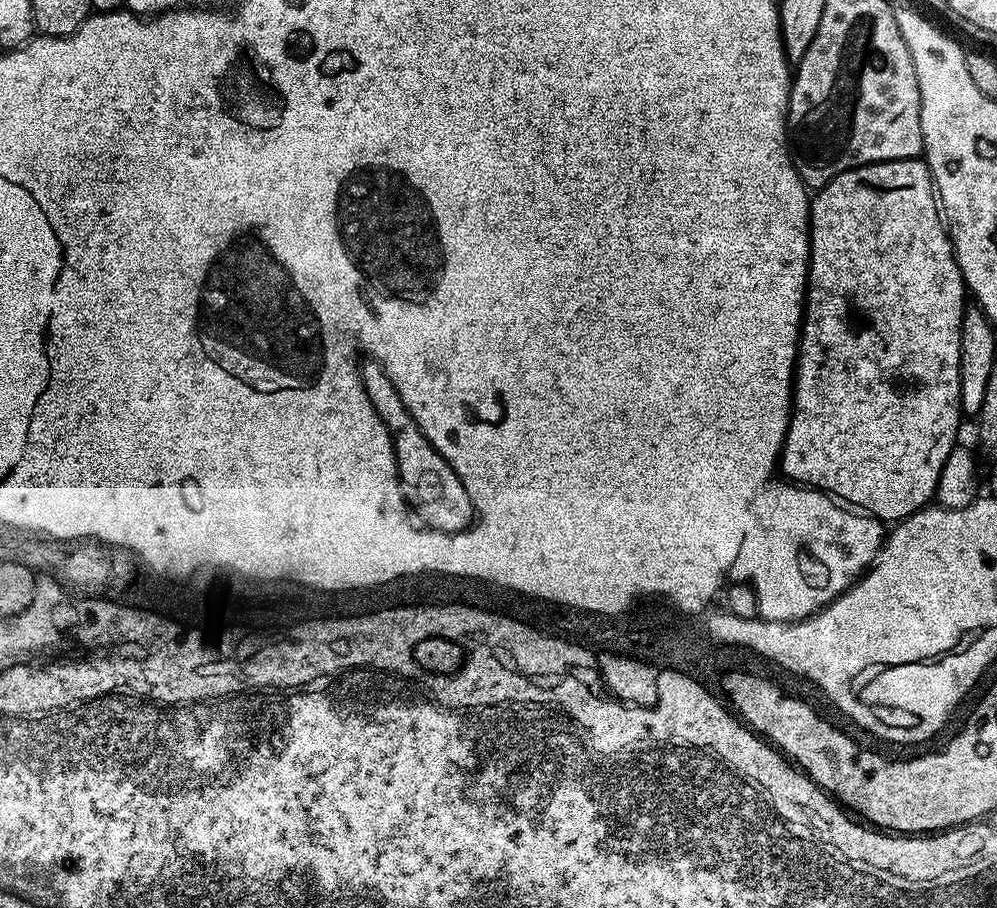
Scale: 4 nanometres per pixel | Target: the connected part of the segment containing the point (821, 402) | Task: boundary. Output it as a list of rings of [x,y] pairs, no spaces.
[[[917,158],[917,159],[915,159],[915,160],[884,160],[884,161],[883,161],[883,162],[882,162],[882,163],[881,163],[881,164],[863,164],[863,165],[862,165],[862,167],[860,167],[860,168],[851,168],[851,169],[850,169],[850,170],[846,170],[846,171],[845,171],[845,172],[843,172],[843,173],[842,173],[842,174],[838,174],[838,175],[837,175],[837,176],[835,176],[835,177],[834,177],[834,178],[833,178],[833,180],[832,180],[832,181],[831,181],[831,182],[829,182],[829,184],[825,184],[825,185],[824,185],[824,187],[823,187],[823,188],[821,188],[821,189],[819,189],[819,191],[817,191],[817,192],[816,192],[816,193],[815,193],[815,195],[813,195],[813,196],[812,196],[812,197],[811,197],[811,200],[810,200],[810,211],[809,211],[809,213],[808,213],[808,223],[809,223],[809,225],[810,225],[810,235],[811,235],[811,238],[812,238],[812,245],[811,245],[811,246],[810,246],[810,254],[809,254],[809,255],[808,255],[808,290],[807,290],[807,292],[805,292],[805,293],[804,293],[804,319],[803,319],[803,321],[802,321],[802,323],[801,323],[801,326],[800,326],[800,344],[799,344],[799,345],[798,345],[798,347],[796,347],[796,371],[795,371],[795,373],[794,373],[794,383],[793,383],[793,385],[792,385],[792,415],[791,415],[791,416],[789,416],[789,418],[788,418],[788,433],[787,433],[787,434],[786,434],[786,438],[785,438],[785,439],[784,439],[784,445],[783,445],[783,446],[782,446],[782,450],[781,450],[781,451],[780,451],[780,462],[779,462],[779,465],[778,465],[778,468],[779,468],[779,470],[782,470],[782,471],[785,471],[785,472],[786,472],[786,477],[788,477],[788,479],[790,479],[790,478],[792,478],[792,477],[794,477],[794,476],[797,476],[797,478],[810,478],[810,482],[811,482],[811,484],[817,484],[817,485],[818,485],[818,486],[819,486],[819,488],[821,488],[821,490],[826,490],[826,491],[827,491],[827,493],[828,493],[828,495],[829,495],[829,496],[831,496],[831,497],[833,497],[833,498],[842,498],[842,500],[843,500],[843,503],[844,503],[844,504],[845,504],[845,505],[848,505],[848,506],[858,506],[858,508],[859,508],[859,511],[861,511],[861,512],[867,512],[867,513],[868,513],[868,515],[869,515],[869,516],[875,516],[875,517],[876,517],[876,519],[877,519],[877,520],[879,520],[879,521],[881,521],[881,522],[889,522],[889,521],[888,521],[888,520],[892,520],[892,521],[891,521],[891,522],[899,522],[899,521],[901,521],[901,520],[907,520],[907,519],[908,519],[908,517],[910,517],[910,516],[912,516],[912,515],[914,515],[914,514],[915,514],[915,512],[918,512],[918,511],[920,511],[920,509],[921,509],[921,508],[923,508],[923,507],[925,507],[925,506],[928,506],[928,505],[931,505],[931,504],[932,504],[932,503],[933,503],[933,500],[934,500],[934,497],[935,497],[935,495],[936,495],[936,487],[937,487],[937,486],[938,486],[938,482],[939,482],[939,481],[940,481],[940,475],[941,475],[941,474],[942,474],[942,470],[943,470],[943,469],[944,469],[944,467],[945,467],[945,466],[946,466],[946,458],[947,458],[947,457],[948,457],[948,455],[949,455],[949,454],[951,454],[951,453],[952,453],[952,450],[953,450],[953,448],[955,448],[955,447],[957,447],[957,444],[958,444],[958,440],[956,440],[956,435],[958,435],[958,434],[959,434],[959,432],[960,432],[960,416],[961,416],[961,417],[962,417],[962,409],[961,409],[961,406],[960,406],[960,327],[961,327],[961,326],[962,326],[962,322],[963,322],[963,321],[964,321],[964,309],[965,309],[965,307],[966,307],[966,301],[964,301],[964,296],[965,296],[965,300],[966,300],[966,289],[965,289],[965,287],[964,287],[964,278],[963,278],[963,275],[962,275],[962,274],[961,274],[961,273],[960,273],[960,267],[959,267],[959,266],[958,266],[958,262],[957,262],[957,261],[956,261],[956,253],[955,253],[955,252],[954,252],[954,251],[953,251],[953,249],[952,249],[952,237],[951,237],[951,235],[950,235],[950,232],[949,232],[949,229],[948,229],[948,228],[947,228],[947,227],[946,227],[946,224],[945,224],[945,221],[944,221],[944,220],[943,220],[943,219],[942,219],[942,212],[941,212],[941,209],[940,209],[940,208],[939,208],[939,207],[938,207],[938,195],[937,195],[937,190],[936,190],[936,188],[935,188],[935,187],[934,187],[934,181],[933,181],[933,177],[932,177],[932,171],[930,171],[930,169],[929,169],[929,168],[928,168],[928,166],[927,166],[927,163],[925,163],[925,161],[924,161],[924,160],[923,160],[923,159],[920,159],[920,158]]]

